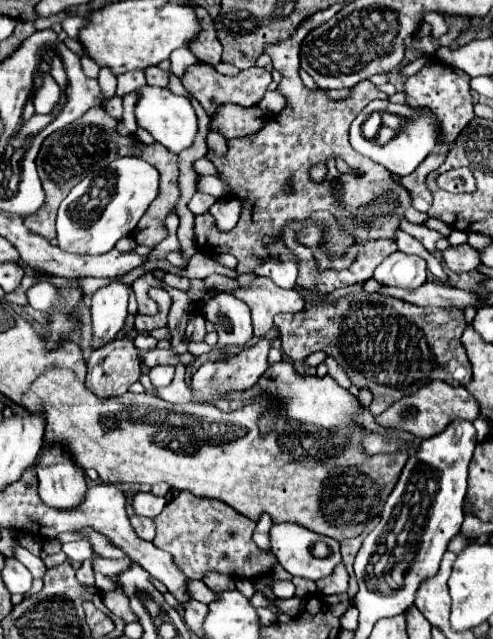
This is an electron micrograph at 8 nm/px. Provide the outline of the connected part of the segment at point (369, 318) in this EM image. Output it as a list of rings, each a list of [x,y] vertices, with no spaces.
[[[355,291],[337,303],[313,303],[305,311],[295,315],[277,315],[275,325],[281,335],[283,351],[291,361],[303,361],[315,351],[327,351],[327,355],[337,357],[339,365],[351,377],[351,383],[361,387],[369,387],[373,391],[373,401],[369,411],[377,417],[395,401],[405,395],[413,395],[421,387],[431,381],[445,381],[453,387],[467,385],[471,381],[471,365],[467,353],[461,345],[463,329],[467,327],[465,315],[461,309],[427,309],[419,305],[411,305],[393,297],[379,297],[379,293]]]

